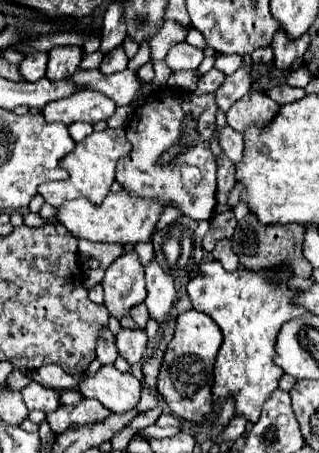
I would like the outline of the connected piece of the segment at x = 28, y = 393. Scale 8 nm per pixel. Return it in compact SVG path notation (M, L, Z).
M36 381L26 385L20 393L22 393L28 409L38 409L38 411L50 413L50 411L56 411L60 407L60 401L58 401L60 393L54 389L46 389L44 385L40 385Z

